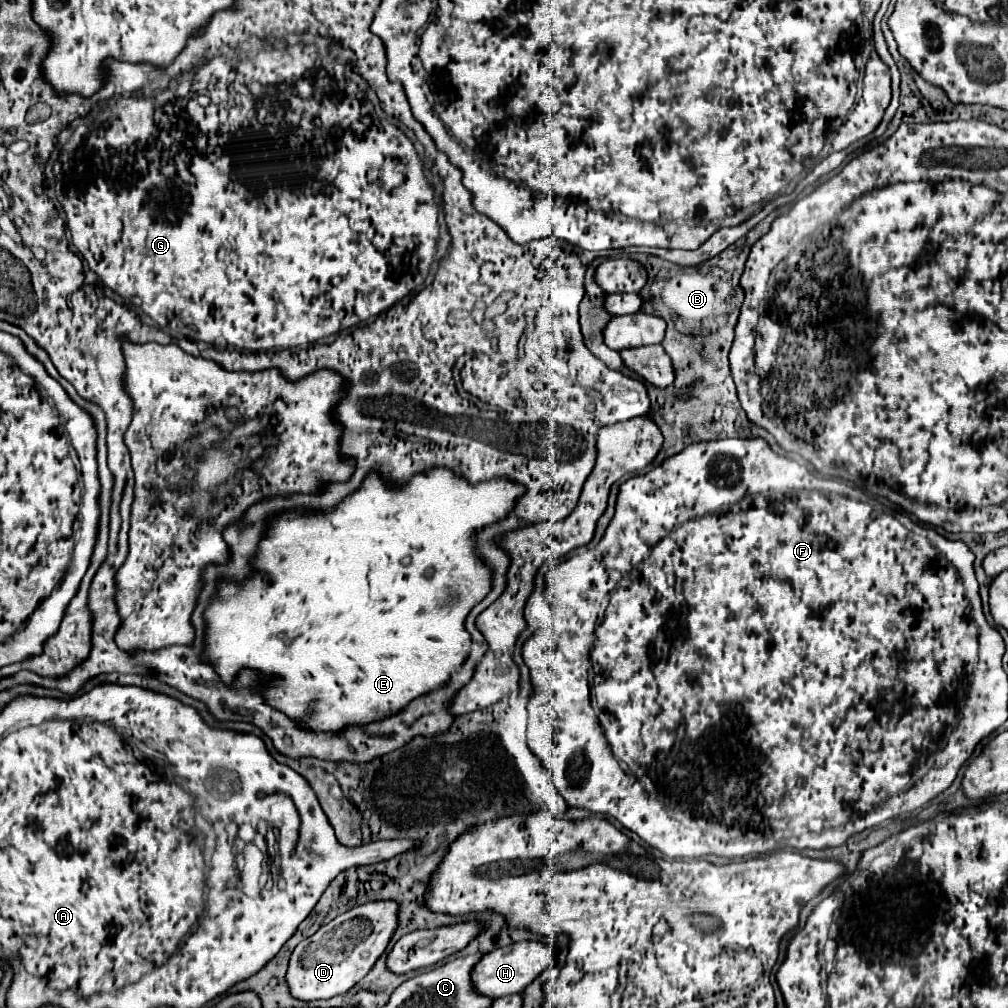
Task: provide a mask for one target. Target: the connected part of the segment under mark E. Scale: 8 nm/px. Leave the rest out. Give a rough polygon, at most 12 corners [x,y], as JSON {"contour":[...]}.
{"contour":[[447,468],[269,522],[205,660],[317,732],[465,662],[473,532],[525,490]]}

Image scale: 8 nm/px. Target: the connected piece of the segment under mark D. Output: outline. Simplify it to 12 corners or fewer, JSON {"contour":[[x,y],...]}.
{"contour":[[367,902],[289,956],[297,1000],[347,992],[385,952],[397,904]]}

